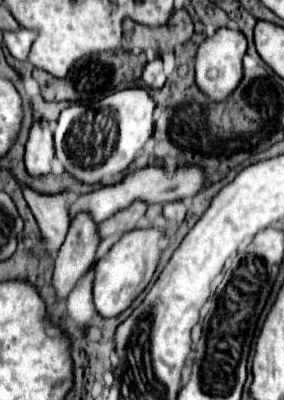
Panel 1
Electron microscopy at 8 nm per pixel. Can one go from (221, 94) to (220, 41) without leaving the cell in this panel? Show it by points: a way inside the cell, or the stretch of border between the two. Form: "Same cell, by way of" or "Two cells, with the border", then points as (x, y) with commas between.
Same cell, by way of (228, 67)

